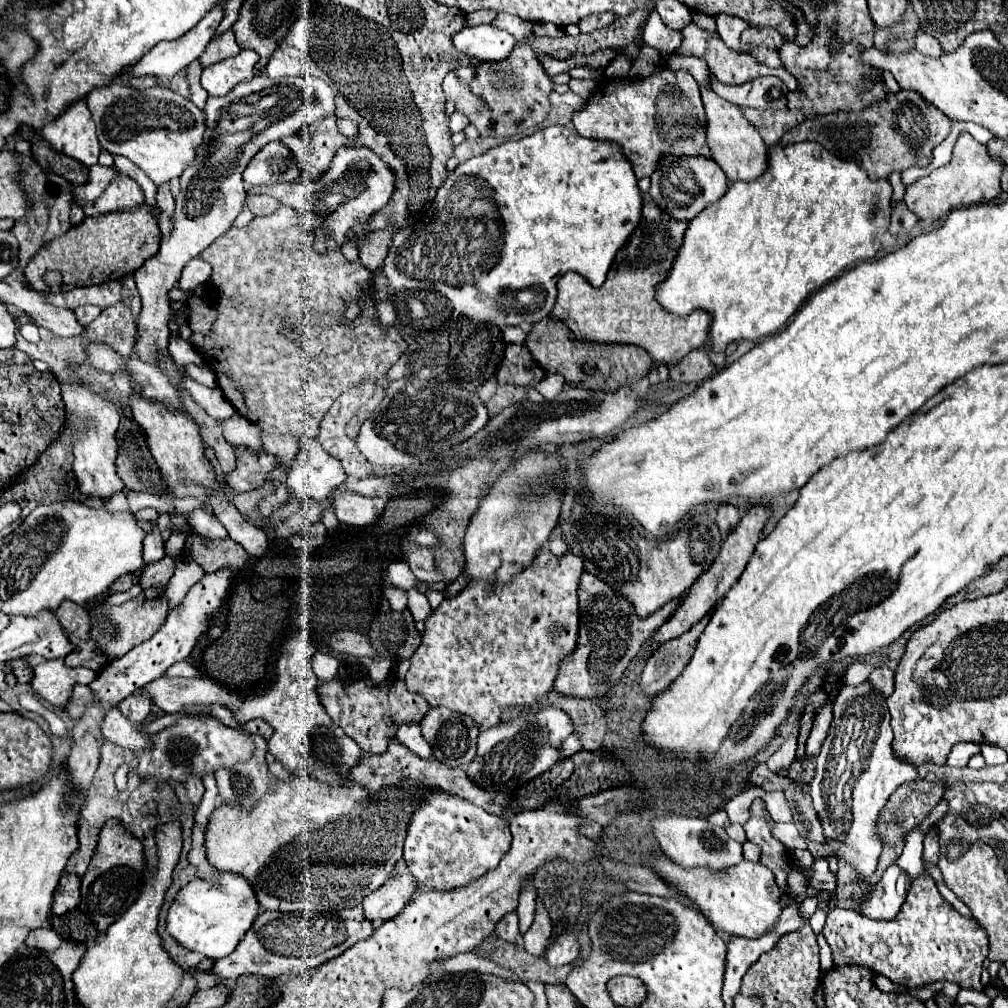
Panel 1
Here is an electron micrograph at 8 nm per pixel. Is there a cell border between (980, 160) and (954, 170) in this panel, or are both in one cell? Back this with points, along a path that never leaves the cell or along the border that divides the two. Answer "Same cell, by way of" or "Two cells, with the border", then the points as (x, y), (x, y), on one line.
Same cell, by way of (967, 168)

